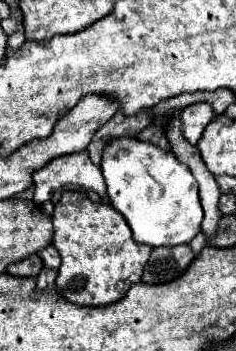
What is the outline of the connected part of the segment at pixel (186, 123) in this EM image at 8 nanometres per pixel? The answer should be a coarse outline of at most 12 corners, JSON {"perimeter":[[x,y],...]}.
{"perimeter":[[208,103],[182,109],[184,137],[196,145],[216,117]]}

